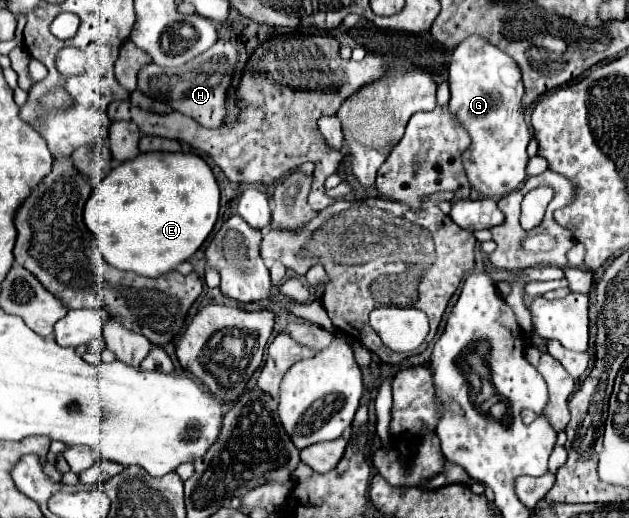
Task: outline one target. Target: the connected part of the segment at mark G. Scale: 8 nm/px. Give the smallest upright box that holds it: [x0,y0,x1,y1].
[448,36,530,198]

